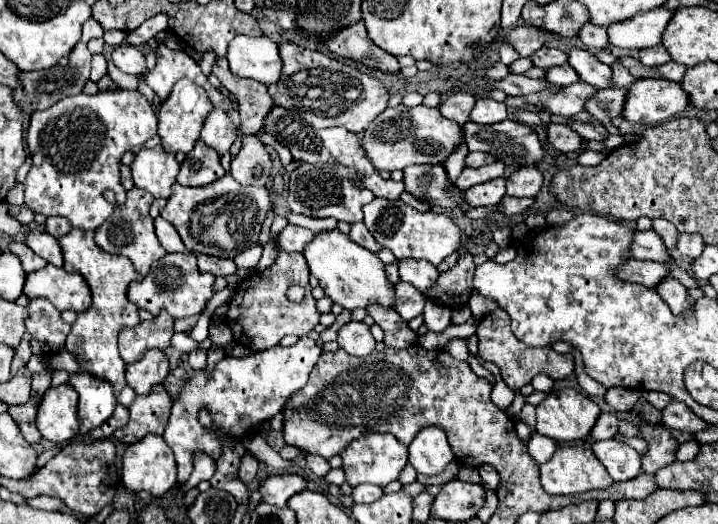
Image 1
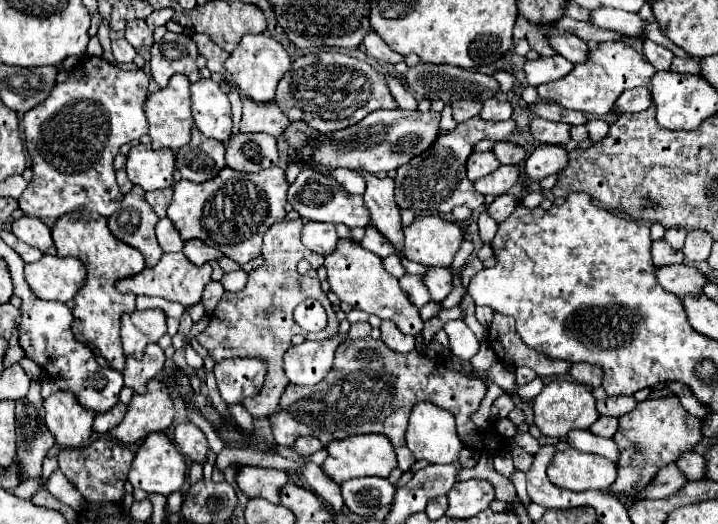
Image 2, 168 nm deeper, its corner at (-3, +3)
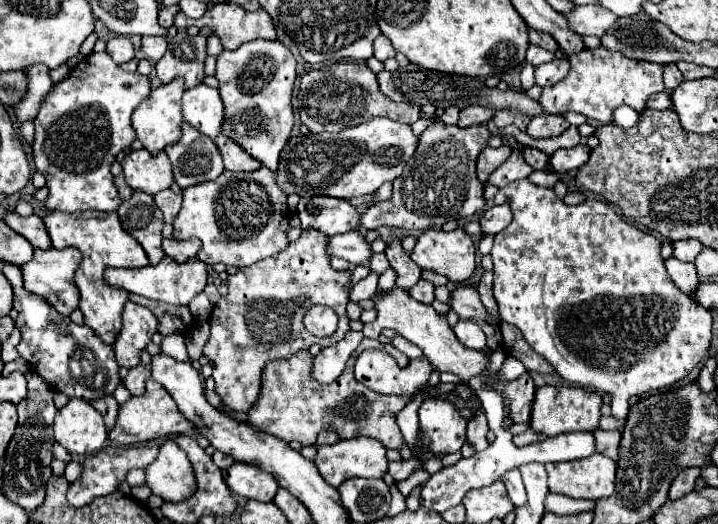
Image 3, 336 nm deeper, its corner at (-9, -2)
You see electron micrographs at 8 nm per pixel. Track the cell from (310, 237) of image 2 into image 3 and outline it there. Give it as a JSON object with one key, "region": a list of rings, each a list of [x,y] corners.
{"region":[[[355,231],[345,235],[331,235],[327,239],[329,257],[347,259],[351,265],[361,265],[371,257],[371,245],[363,239],[363,235],[357,235]]]}

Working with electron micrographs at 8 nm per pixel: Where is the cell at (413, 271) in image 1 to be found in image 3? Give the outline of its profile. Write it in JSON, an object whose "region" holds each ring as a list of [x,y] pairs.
{"region":[[[455,287],[451,291],[451,301],[449,307],[461,317],[461,319],[471,319],[471,317],[481,317],[485,321],[489,321],[479,295],[473,287]]]}

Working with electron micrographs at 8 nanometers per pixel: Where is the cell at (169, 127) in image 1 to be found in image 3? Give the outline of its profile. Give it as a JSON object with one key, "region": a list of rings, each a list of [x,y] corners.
{"region":[[[173,79],[173,83],[153,89],[151,95],[137,107],[137,111],[133,111],[133,129],[137,131],[137,139],[145,145],[145,149],[151,155],[157,155],[165,147],[175,145],[181,139],[181,123],[183,123],[181,97],[183,93],[185,93],[185,87],[181,79]]]}

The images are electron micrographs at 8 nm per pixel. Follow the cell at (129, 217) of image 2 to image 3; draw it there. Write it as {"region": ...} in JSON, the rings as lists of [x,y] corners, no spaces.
{"region":[[[135,191],[131,199],[121,203],[119,219],[123,229],[145,249],[151,265],[157,265],[165,257],[165,251],[161,247],[163,215],[157,209],[153,197]]]}

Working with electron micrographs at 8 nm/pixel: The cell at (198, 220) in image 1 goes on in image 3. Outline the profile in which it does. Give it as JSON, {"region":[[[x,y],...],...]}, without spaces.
{"region":[[[261,167],[251,173],[223,171],[209,183],[183,189],[183,205],[173,223],[175,239],[197,237],[203,243],[197,259],[207,265],[225,263],[227,267],[249,267],[285,249],[289,229],[287,195],[277,185],[277,173]]]}

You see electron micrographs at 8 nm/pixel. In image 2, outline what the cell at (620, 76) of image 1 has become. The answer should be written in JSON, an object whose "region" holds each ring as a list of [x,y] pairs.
{"region":[[[603,42],[597,48],[589,50],[589,56],[585,62],[575,64],[573,70],[555,80],[555,82],[547,82],[537,86],[541,100],[551,100],[563,108],[571,108],[571,110],[579,110],[585,114],[595,114],[595,116],[603,116],[611,110],[611,106],[615,104],[615,98],[619,98],[619,94],[623,90],[629,88],[639,88],[639,86],[649,86],[651,76],[657,70],[637,52],[633,50],[629,44],[625,42]]]}

